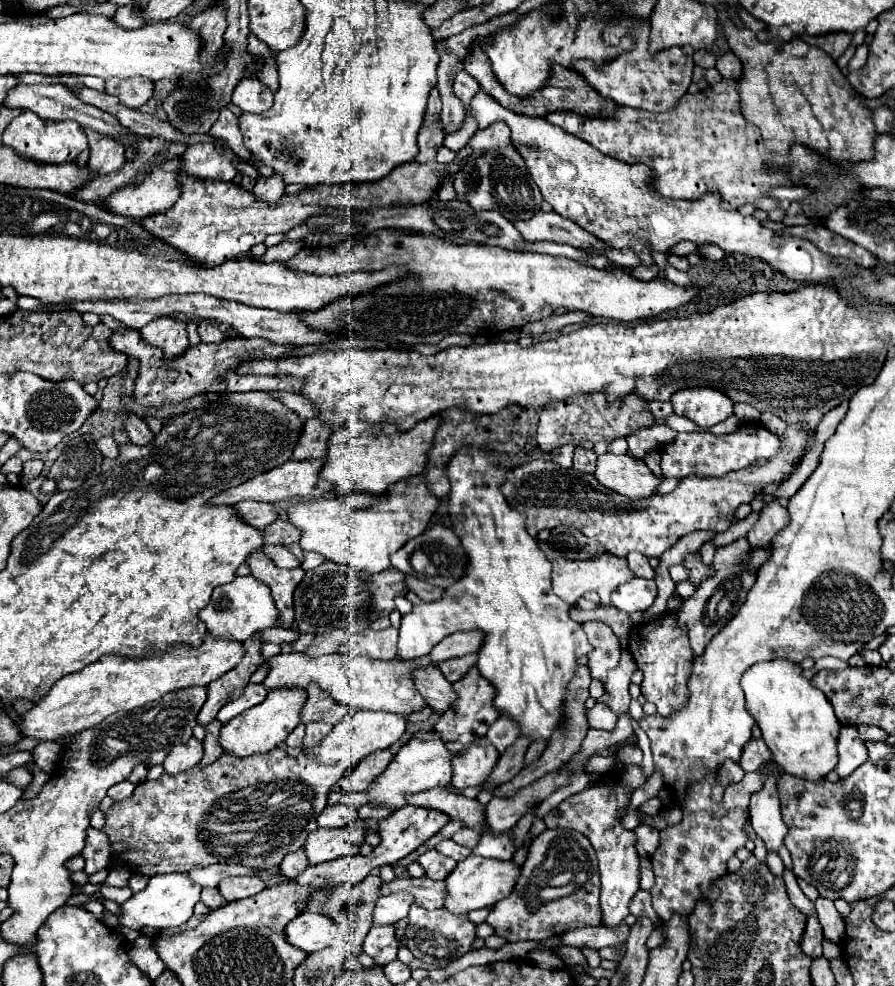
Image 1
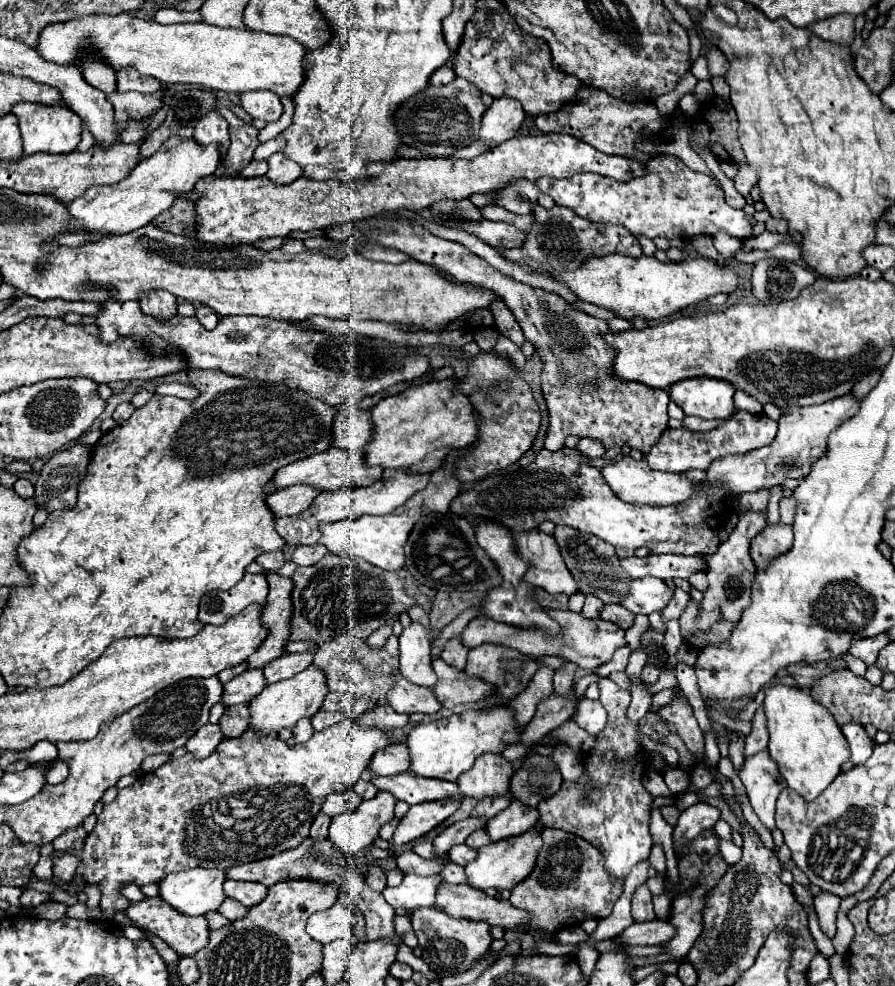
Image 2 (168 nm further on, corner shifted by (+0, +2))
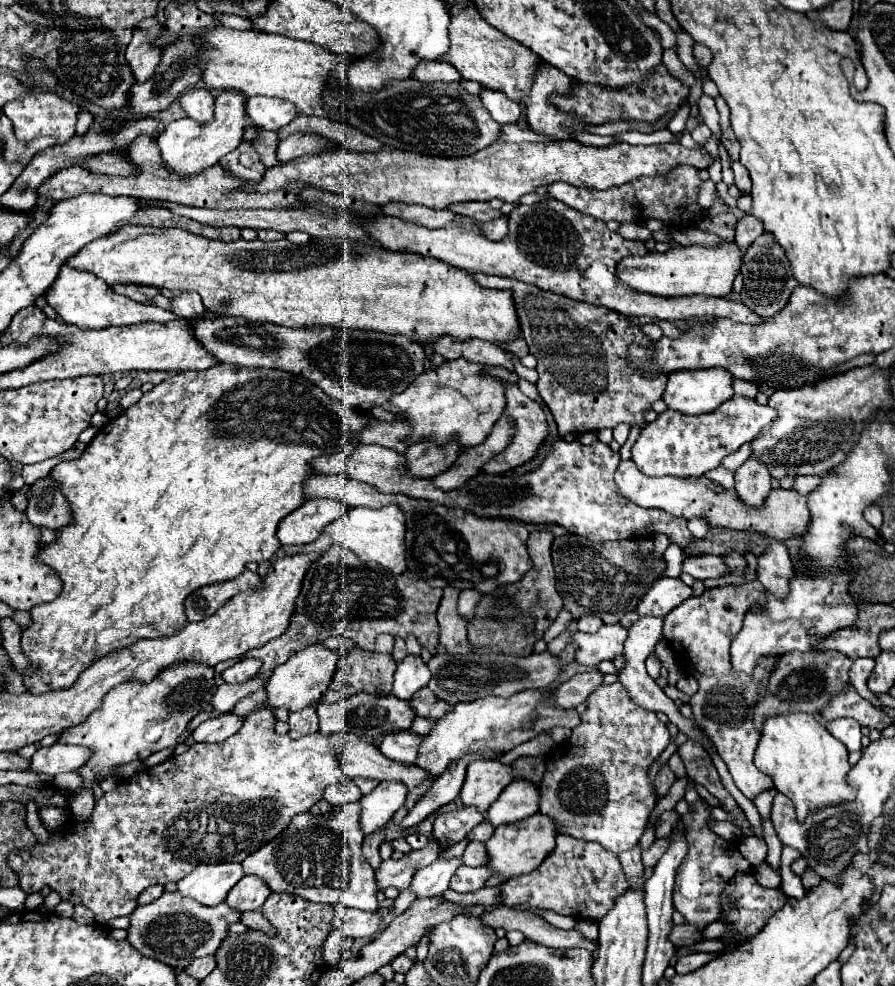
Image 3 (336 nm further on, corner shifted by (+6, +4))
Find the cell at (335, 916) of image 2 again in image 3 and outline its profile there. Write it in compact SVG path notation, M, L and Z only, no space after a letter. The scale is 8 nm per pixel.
M338 904L334 908L334 920L332 928L342 930L344 936L350 938L360 938L360 936L372 936L380 928L382 920L378 914L372 912L358 912L354 908L346 908Z

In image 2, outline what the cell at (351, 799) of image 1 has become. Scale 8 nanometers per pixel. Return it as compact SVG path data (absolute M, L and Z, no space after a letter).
M360 780L356 786L352 786L354 790L356 790L356 794L360 796L360 798L364 798L364 800L368 800L368 798L374 798L376 794L378 794L378 788L370 782L370 780Z

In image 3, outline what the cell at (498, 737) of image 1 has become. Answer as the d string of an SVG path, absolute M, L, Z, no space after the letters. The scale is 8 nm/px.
M576 624L570 626L566 632L562 632L557 638L549 642L547 644L547 651L549 651L552 656L558 656L570 641L570 632L574 632L574 630L576 630Z

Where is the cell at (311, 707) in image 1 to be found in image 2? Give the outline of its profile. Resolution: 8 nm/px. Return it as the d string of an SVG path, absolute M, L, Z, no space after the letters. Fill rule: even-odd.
M342 634L332 638L330 642L324 642L316 654L314 654L314 664L326 672L328 678L328 688L330 694L324 698L322 710L326 712L358 712L358 710L368 710L378 704L386 702L386 694L392 688L392 674L398 670L398 638L390 636L386 646L382 650L372 650L368 648L366 640L354 638L350 634ZM364 670L372 670L376 674L374 680L364 678Z

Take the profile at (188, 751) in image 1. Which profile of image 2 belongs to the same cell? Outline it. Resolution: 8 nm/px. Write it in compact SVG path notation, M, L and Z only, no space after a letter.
M206 724L186 742L186 748L188 752L192 752L196 758L202 760L202 758L208 758L216 750L222 738L224 734L222 734L220 724Z

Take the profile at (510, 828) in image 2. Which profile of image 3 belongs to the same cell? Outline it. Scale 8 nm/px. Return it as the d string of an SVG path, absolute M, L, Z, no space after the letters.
M512 782L500 796L498 800L490 806L490 810L486 812L486 820L496 828L500 824L512 824L518 820L524 820L532 814L538 812L538 788L530 788L530 784L516 784Z

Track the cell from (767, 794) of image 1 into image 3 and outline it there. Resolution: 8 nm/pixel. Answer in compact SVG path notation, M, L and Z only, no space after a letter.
M758 580L744 582L740 586L710 588L702 596L684 600L664 616L664 638L670 642L676 658L686 662L688 672L700 684L698 692L690 700L696 722L708 732L720 758L728 766L734 784L748 800L754 800L758 794L774 788L772 778L754 766L754 752L760 740L760 732L752 726L752 710L754 700L758 700L758 696L764 692L758 688L758 682L762 680L766 688L770 668L774 668L776 660L762 660L762 664L758 664L754 670L754 676L742 676L730 672L728 648L736 632L742 628L744 614L750 610L750 606L762 602L762 592L766 590L762 584L758 584Z

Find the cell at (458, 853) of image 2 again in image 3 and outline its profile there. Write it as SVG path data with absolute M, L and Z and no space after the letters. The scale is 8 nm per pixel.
M470 842L460 856L466 866L484 866L486 864L486 850L482 842Z

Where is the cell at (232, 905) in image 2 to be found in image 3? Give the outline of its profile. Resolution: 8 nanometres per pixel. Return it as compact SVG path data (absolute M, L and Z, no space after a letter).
M256 910L256 912L242 912L240 922L242 922L242 924L246 924L248 928L258 928L258 930L264 930L264 932L272 932L270 924L260 916L260 912L258 912L258 910Z

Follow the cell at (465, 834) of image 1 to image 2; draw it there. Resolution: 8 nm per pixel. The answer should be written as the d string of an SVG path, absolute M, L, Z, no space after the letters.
M474 830L474 834L472 836L468 836L466 838L466 844L468 846L472 846L472 848L482 848L482 846L486 846L486 844L490 844L492 840L488 838L488 832L486 830Z

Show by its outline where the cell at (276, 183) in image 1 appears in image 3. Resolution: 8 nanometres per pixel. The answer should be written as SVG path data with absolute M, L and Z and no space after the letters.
M292 134L278 144L276 158L280 164L288 164L288 162L296 160L298 156L324 152L326 144L328 144L328 140L324 140L318 134Z

